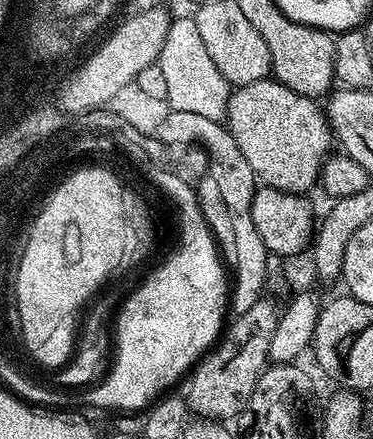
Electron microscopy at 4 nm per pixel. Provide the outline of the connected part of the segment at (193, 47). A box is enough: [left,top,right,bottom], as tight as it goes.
[157,16,233,121]

